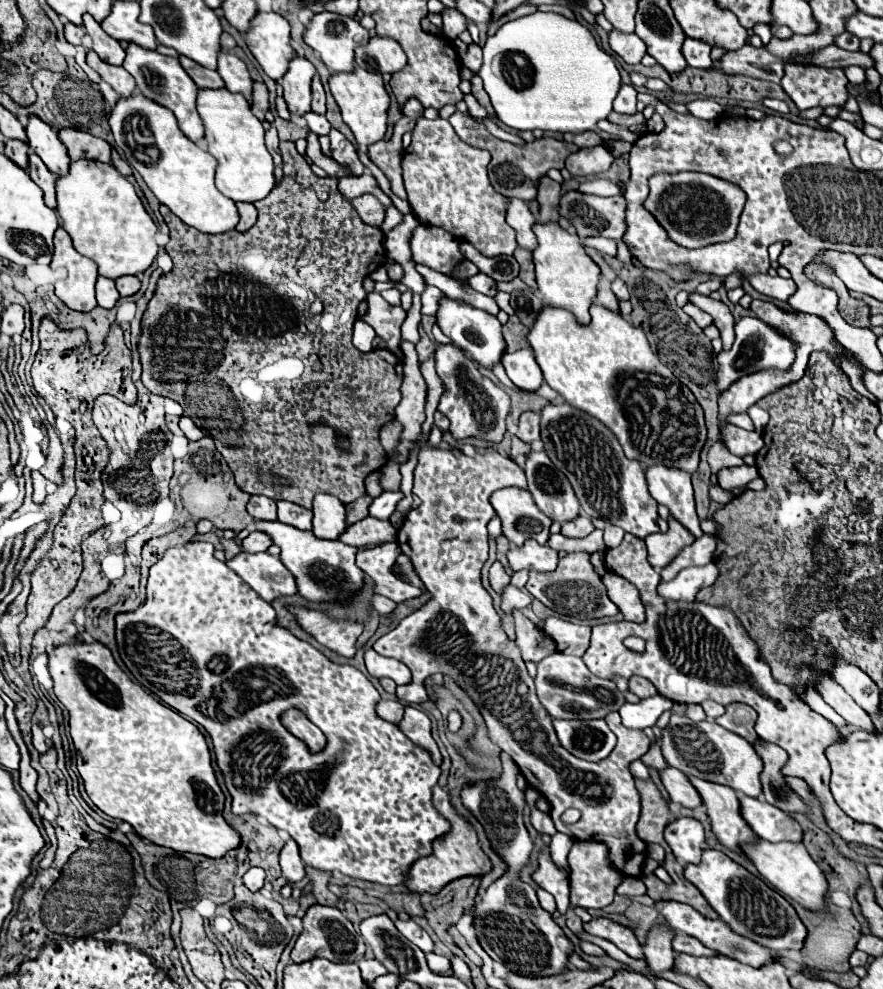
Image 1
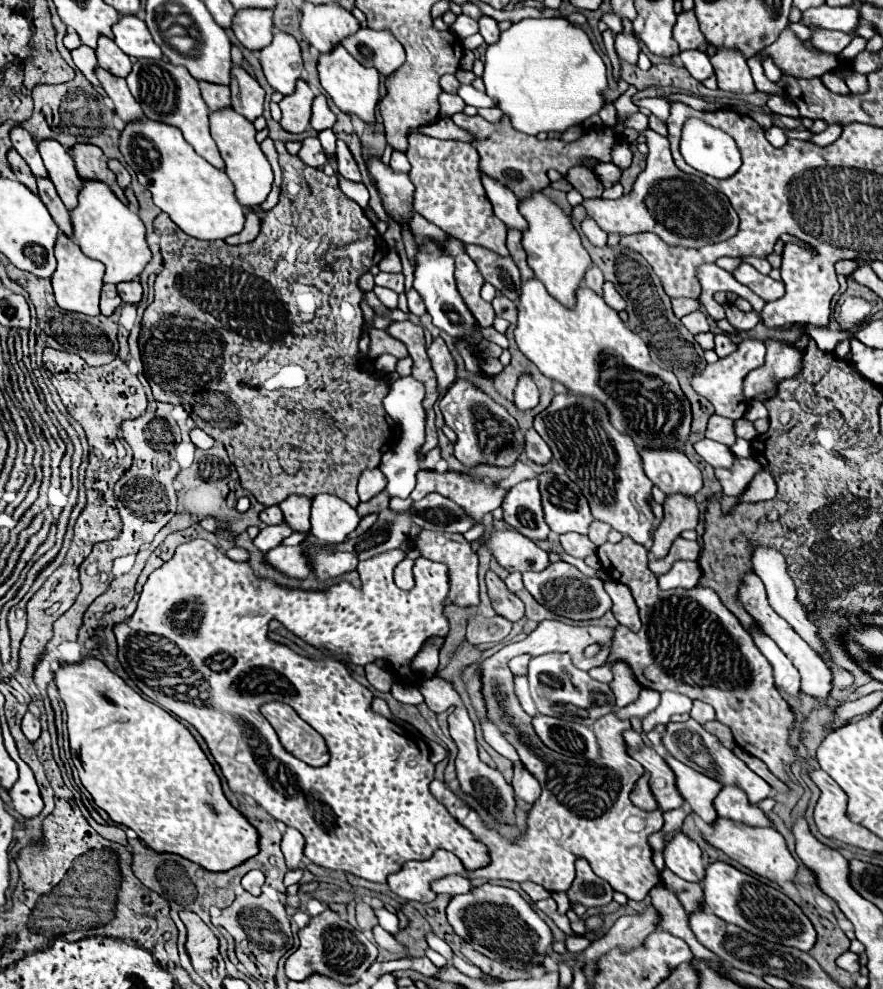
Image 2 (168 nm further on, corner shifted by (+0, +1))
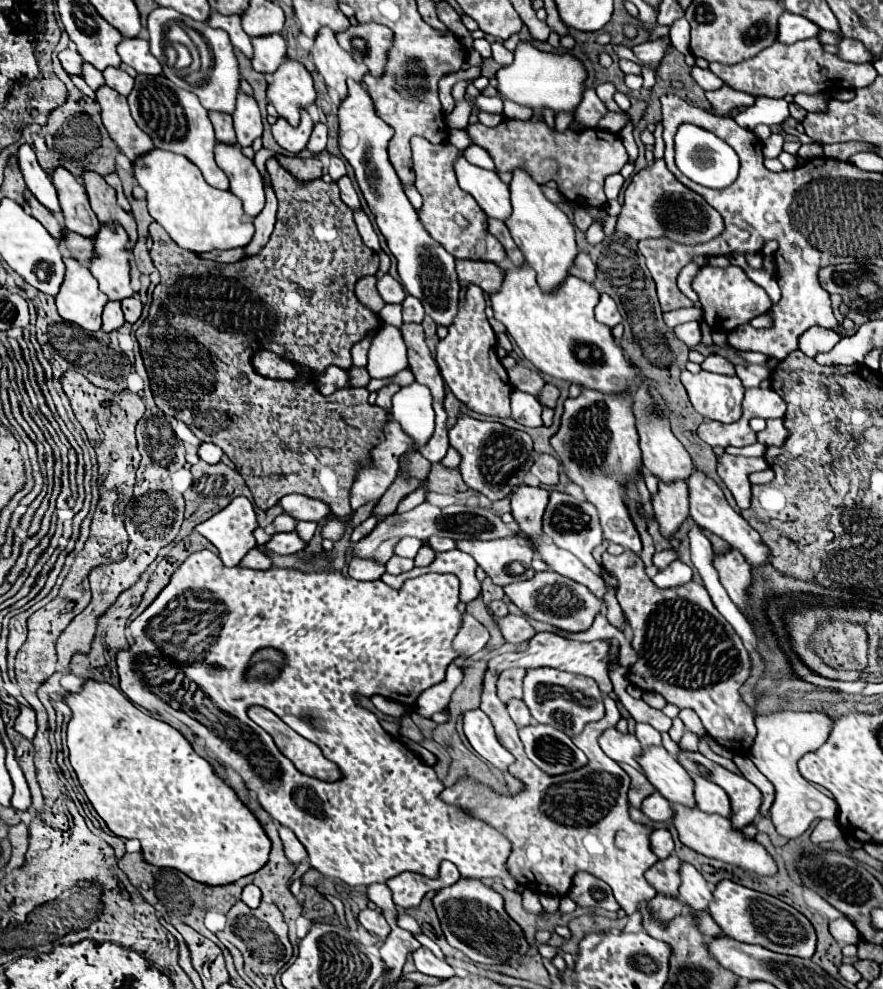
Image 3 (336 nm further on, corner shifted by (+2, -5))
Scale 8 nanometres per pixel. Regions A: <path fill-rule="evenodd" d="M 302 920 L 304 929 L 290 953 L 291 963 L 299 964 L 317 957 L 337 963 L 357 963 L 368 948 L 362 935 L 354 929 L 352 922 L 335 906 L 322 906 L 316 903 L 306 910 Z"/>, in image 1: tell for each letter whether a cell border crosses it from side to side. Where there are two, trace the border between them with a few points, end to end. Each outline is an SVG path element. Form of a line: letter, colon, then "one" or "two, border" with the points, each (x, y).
A: one

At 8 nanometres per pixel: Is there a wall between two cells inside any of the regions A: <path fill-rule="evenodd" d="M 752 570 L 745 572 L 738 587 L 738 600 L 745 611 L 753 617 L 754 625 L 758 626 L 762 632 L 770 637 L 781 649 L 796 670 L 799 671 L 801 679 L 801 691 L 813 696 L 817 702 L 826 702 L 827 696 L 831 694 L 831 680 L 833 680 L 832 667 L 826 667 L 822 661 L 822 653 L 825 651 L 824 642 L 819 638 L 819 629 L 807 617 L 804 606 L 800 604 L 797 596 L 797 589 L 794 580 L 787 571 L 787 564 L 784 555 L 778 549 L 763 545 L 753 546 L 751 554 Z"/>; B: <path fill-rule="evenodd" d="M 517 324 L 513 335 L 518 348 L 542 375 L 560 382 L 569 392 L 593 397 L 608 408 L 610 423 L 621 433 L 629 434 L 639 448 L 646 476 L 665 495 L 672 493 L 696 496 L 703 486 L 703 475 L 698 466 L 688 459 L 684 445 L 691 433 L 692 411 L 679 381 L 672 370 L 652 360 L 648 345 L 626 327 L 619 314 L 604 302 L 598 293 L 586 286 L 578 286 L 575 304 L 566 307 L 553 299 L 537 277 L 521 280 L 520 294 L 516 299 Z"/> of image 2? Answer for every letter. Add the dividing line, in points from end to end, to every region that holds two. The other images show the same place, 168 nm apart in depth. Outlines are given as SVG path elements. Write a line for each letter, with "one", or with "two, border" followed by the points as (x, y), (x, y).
A: two, border (752, 569), (765, 588), (769, 604), (811, 648), (821, 655)
B: two, border (639, 448), (666, 447), (682, 450)

